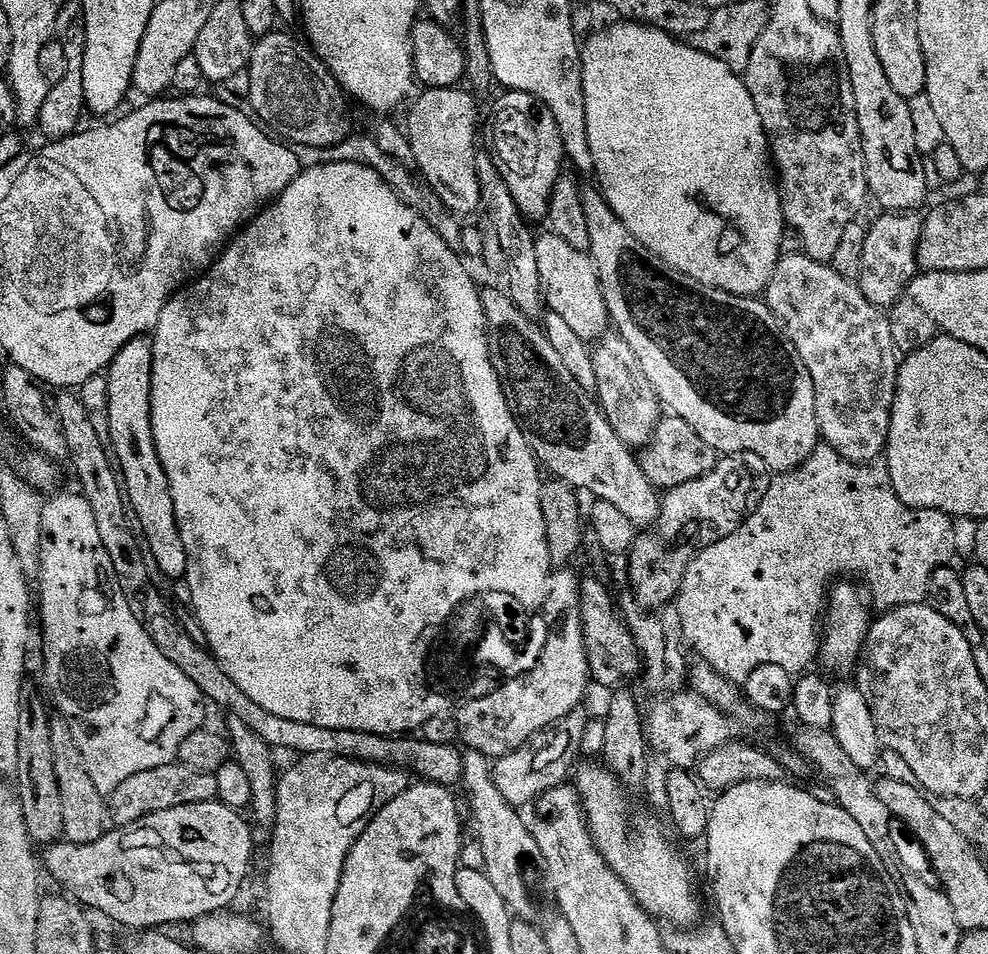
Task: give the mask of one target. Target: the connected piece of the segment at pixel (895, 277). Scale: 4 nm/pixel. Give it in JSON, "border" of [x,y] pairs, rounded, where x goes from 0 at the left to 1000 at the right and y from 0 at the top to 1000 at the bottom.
{"border":[[[895,224],[874,252],[874,269],[870,273],[870,307],[887,323],[899,325],[910,310],[919,305],[921,296],[929,288],[931,239],[915,224]]]}

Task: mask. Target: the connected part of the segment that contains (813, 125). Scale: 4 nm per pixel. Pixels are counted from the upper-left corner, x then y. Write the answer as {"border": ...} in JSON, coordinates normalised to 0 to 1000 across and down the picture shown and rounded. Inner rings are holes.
{"border":[[[760,60],[758,61],[755,74],[755,87],[765,108],[767,119],[773,129],[773,136],[779,144],[779,151],[783,156],[784,175],[785,172],[789,175],[787,193],[791,198],[791,217],[797,238],[801,242],[803,239],[810,246],[810,252],[814,255],[813,263],[821,273],[829,273],[831,275],[845,274],[846,263],[849,262],[850,255],[853,254],[854,246],[858,243],[858,238],[869,229],[870,221],[874,218],[874,213],[881,210],[879,179],[877,178],[877,169],[874,168],[874,150],[872,149],[872,140],[868,132],[868,115],[864,107],[864,90],[858,92],[858,88],[789,88],[789,63],[763,63]]]}

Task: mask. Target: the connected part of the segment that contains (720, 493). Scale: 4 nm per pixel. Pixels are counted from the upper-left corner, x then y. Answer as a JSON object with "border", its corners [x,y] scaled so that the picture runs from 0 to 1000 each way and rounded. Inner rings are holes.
{"border":[[[727,486],[715,498],[679,512],[673,517],[669,527],[669,542],[664,551],[665,561],[679,571],[691,562],[695,568],[693,571],[698,574],[707,573],[713,563],[717,563],[717,566],[733,566],[750,552],[747,548],[750,545],[749,535],[752,535],[752,528],[759,526],[758,514],[758,505],[747,492],[733,491],[731,486]],[[733,520],[737,522],[737,526],[731,524]]]}

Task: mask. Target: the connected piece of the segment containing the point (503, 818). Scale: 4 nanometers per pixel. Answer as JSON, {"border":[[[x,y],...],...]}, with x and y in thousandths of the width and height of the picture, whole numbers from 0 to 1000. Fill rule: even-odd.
{"border":[[[473,785],[469,789],[470,807],[468,822],[474,825],[474,834],[478,838],[478,851],[482,854],[482,872],[486,875],[486,889],[490,892],[489,909],[493,915],[506,922],[524,919],[525,930],[533,930],[534,901],[543,901],[547,896],[545,883],[538,876],[537,867],[525,855],[523,848],[515,843],[514,838],[504,828],[500,812],[500,801],[484,786]]]}

